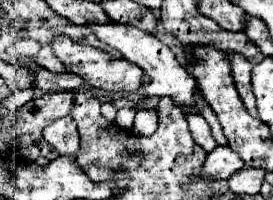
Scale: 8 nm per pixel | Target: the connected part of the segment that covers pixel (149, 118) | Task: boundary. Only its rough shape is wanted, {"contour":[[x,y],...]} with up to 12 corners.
{"contour":[[138,111],[131,132],[151,136],[158,127],[156,111]]}

